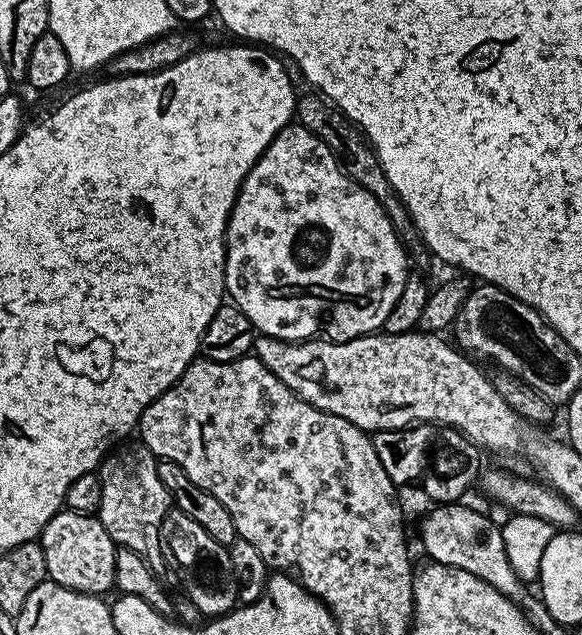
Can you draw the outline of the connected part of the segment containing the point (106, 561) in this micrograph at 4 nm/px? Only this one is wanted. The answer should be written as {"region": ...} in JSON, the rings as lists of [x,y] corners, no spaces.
{"region":[[[63,509],[42,529],[40,541],[44,548],[44,560],[49,581],[76,592],[106,596],[115,589],[116,547],[104,524],[94,514],[77,514]]]}

